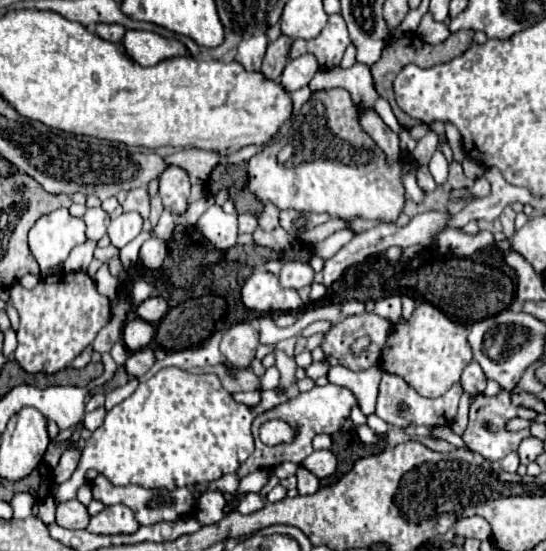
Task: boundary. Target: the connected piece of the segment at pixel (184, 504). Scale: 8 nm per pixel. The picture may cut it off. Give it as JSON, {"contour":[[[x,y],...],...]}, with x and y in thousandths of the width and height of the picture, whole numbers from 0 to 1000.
{"contour":[[[181,862],[174,873],[167,873],[167,891],[170,891],[170,906],[189,909],[192,917],[225,913],[225,917],[240,920],[247,931],[247,942],[258,953],[280,953],[280,949],[295,949],[295,946],[324,946],[324,942],[335,942],[335,938],[353,935],[361,927],[361,906],[346,884],[324,884],[317,891],[310,891],[310,887],[266,887],[258,880],[214,884],[196,866]]]}

